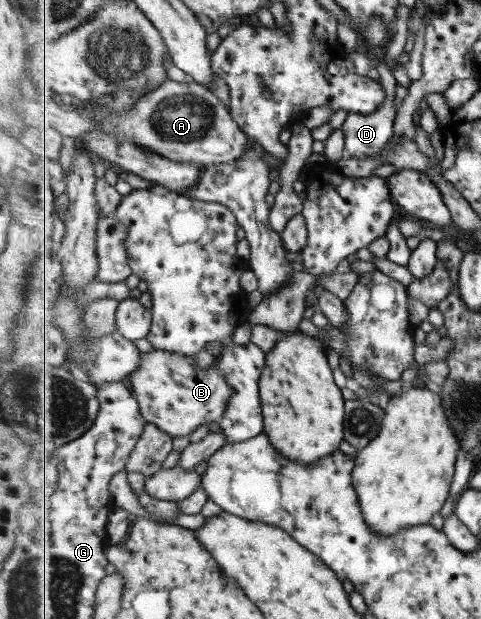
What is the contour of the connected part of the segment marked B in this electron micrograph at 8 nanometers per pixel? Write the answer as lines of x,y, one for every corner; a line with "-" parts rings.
154,348
144,354
140,368
128,376
128,383
149,424
158,426
173,438
190,436
194,430
212,422
219,423
234,395
234,387
226,382
216,362
206,370
197,367
197,355
171,353

